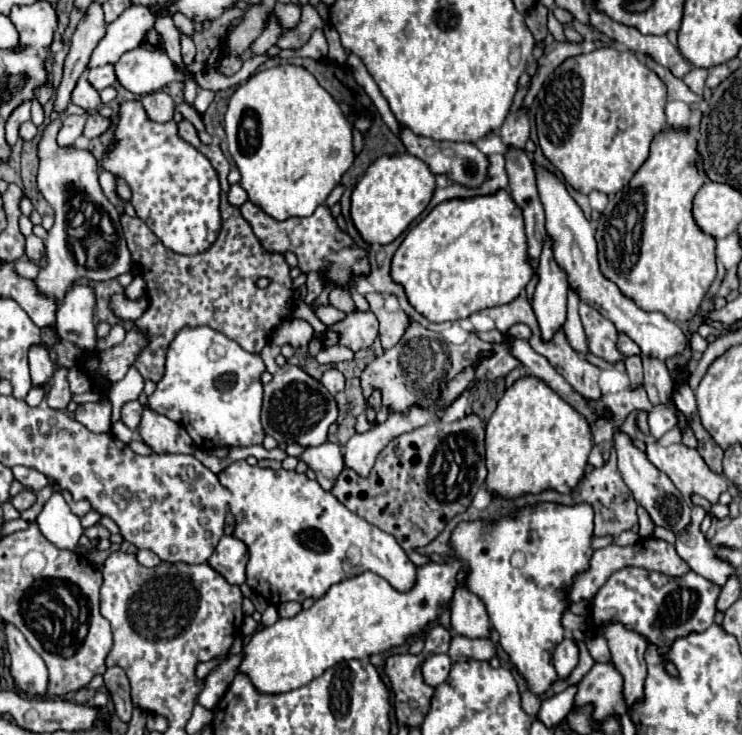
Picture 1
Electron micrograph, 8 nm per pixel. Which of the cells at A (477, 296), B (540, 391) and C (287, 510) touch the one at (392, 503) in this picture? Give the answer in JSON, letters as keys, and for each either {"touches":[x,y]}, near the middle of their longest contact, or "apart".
{"A":"apart","B":{"touches":[485,454]},"C":{"touches":[369,522]}}

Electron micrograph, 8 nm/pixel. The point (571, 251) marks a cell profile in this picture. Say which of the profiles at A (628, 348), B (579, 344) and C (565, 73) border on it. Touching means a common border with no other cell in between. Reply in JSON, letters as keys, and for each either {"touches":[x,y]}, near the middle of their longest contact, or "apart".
{"A":{"touches":[632,340]},"B":{"touches":[576,293]},"C":{"touches":[563,180]}}

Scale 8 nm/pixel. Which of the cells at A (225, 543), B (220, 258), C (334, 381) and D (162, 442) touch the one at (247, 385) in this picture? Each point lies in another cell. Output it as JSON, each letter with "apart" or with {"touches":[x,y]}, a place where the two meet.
{"A":"apart","B":{"touches":[210,327]},"C":"apart","D":{"touches":[176,423]}}

